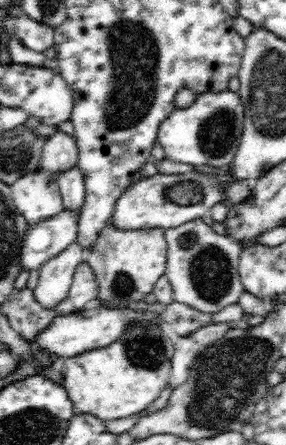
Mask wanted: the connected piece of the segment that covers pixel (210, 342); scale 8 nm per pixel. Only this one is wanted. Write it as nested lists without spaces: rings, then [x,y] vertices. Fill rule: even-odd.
[[[219,322],[203,326],[199,331],[192,332],[190,336],[177,338],[169,384],[172,390],[177,388],[177,384],[183,384],[187,380],[190,367],[204,350],[214,346],[229,330],[231,329],[225,322]]]

